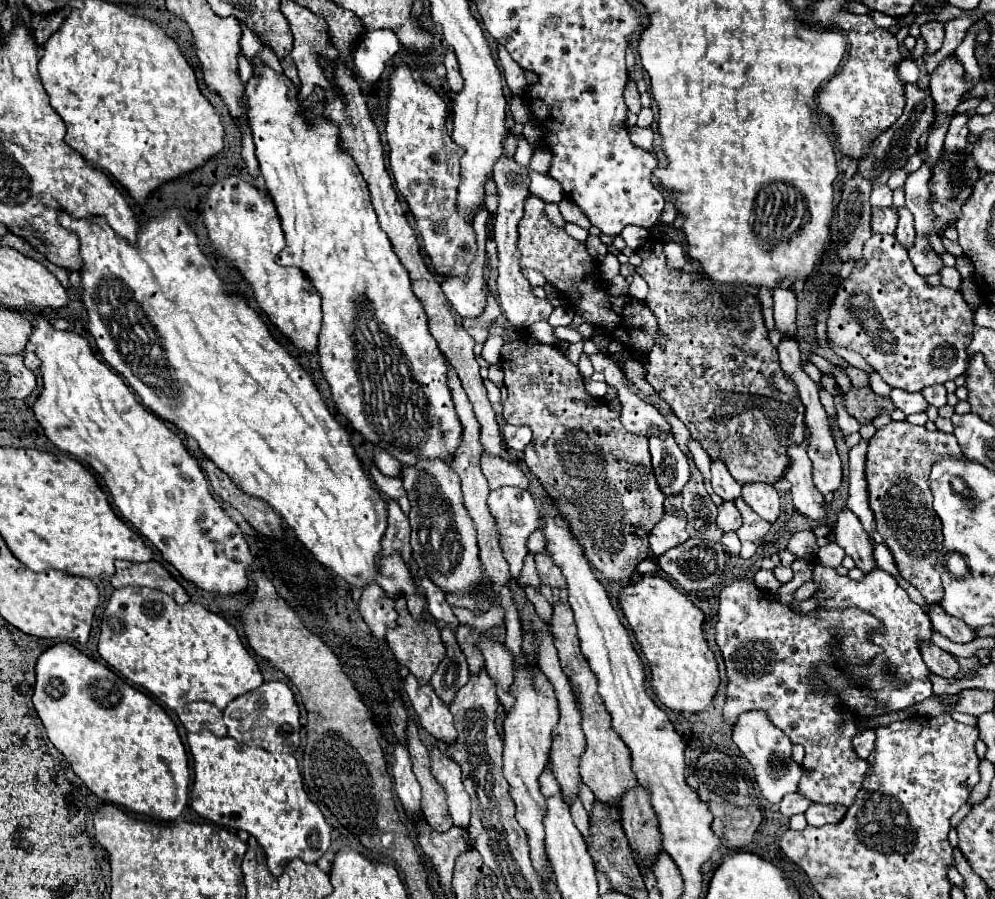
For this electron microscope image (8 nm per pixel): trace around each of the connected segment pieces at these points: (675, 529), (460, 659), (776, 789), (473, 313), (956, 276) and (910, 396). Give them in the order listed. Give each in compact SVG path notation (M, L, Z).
M682 495L666 497L664 517L650 531L652 553L660 557L664 551L684 543L688 539L688 533L684 531L684 527L686 527L686 511L682 509Z
M442 627L440 633L442 633L442 641L446 645L446 657L438 665L430 685L432 685L434 693L440 697L440 701L444 701L444 705L450 707L456 693L458 693L458 689L466 685L470 673L468 673L466 657L460 651L454 633L448 627Z
M750 711L744 713L738 723L734 725L734 743L742 751L742 755L748 759L748 763L754 767L754 779L762 791L762 795L770 803L780 803L784 795L796 793L798 781L800 781L800 765L792 761L792 743L790 739L772 725L766 713L762 711Z
M485 205L476 213L473 220L473 229L478 243L478 253L474 263L470 265L470 277L462 281L460 277L452 277L442 283L442 291L450 305L462 315L462 317L480 317L486 307L486 293L484 293L484 261L486 261L486 223L490 219L490 213Z
M946 267L946 269L940 269L940 285L946 285L946 287L960 287L960 273L954 269L954 267Z
M892 389L890 391L890 399L894 401L894 405L898 409L902 409L906 415L912 415L912 413L922 413L926 411L928 403L926 399L922 397L922 393L908 393L904 389Z

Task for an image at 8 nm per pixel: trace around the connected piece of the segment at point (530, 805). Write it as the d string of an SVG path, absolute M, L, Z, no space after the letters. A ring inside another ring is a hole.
M520 667L516 671L516 681L510 687L512 695L516 697L514 707L506 713L504 719L504 777L510 781L510 795L516 803L516 819L520 827L528 835L530 845L530 859L538 873L538 877L546 883L548 881L548 857L544 849L544 813L546 813L546 801L540 793L538 777L548 765L548 753L552 745L552 729L558 723L558 701L554 697L554 689L550 681L544 677L540 669L532 671L528 667Z

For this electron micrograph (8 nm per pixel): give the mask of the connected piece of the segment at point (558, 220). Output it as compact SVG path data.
M546 203L546 215L548 215L548 219L550 219L556 227L564 227L564 225L566 225L566 221L564 221L562 215L560 215L558 205L554 205L554 203Z

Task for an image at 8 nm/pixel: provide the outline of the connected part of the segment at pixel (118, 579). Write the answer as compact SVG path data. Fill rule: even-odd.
M116 561L116 573L110 579L112 587L150 587L159 589L172 595L176 603L184 605L190 597L182 589L178 581L170 577L170 573L158 563L158 561L148 561L148 563L126 563L126 561Z

